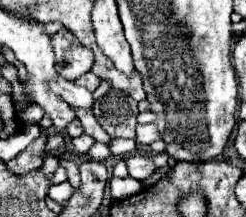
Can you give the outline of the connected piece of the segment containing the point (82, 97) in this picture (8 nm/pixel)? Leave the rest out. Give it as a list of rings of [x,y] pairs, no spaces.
[[[56,75],[56,79],[50,83],[50,89],[52,93],[60,95],[66,103],[74,105],[74,107],[82,107],[82,109],[92,109],[92,93],[80,85],[76,85],[74,81],[68,81],[60,75]]]

